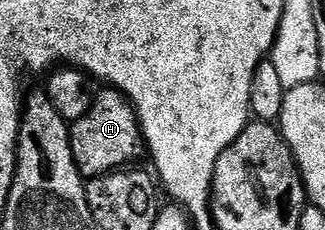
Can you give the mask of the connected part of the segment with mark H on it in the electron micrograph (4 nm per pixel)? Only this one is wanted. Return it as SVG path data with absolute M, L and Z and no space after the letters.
M102 87L95 92L94 105L80 120L70 125L70 142L72 143L72 159L76 159L76 167L82 172L83 178L89 179L109 173L112 169L129 166L138 156L143 156L144 142L142 128L138 122L138 112L125 95L118 89Z

